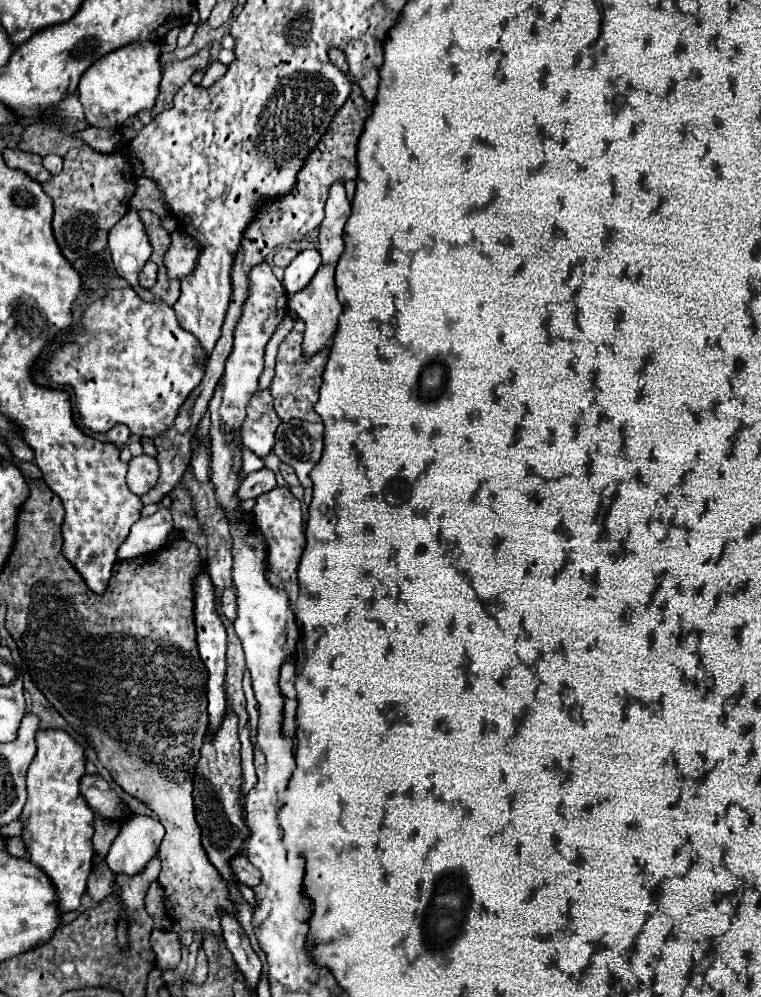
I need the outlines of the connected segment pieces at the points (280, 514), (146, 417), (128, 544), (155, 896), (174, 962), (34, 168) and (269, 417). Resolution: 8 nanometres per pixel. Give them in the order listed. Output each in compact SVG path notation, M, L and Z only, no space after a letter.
M272 488L270 492L256 498L256 506L250 512L250 522L264 534L268 548L268 570L278 574L282 580L290 580L298 568L302 548L306 544L302 534L302 512L300 502L288 488Z
M122 288L110 290L104 298L86 306L80 332L48 356L44 376L54 386L72 386L78 416L94 434L104 434L116 424L126 424L132 434L154 438L172 426L180 404L188 398L192 388L200 384L204 368L204 350L198 340L178 324L174 310L166 302L144 302L132 288Z
M160 508L152 516L140 518L132 528L128 538L118 548L118 560L132 560L140 554L154 552L164 546L164 536L170 532L170 510Z
M156 882L150 884L150 890L146 894L146 910L154 920L160 920L160 916L168 918L168 914L164 914L164 890Z
M156 924L156 930L152 932L150 944L152 950L156 952L156 966L160 970L164 968L176 968L180 962L180 942L178 936L174 932L166 932L162 928L158 928L160 924Z
M8 148L4 152L4 158L6 158L6 164L10 168L26 172L36 182L44 182L48 178L48 172L44 170L42 158L38 154L30 154L30 152L24 152L24 150L10 150Z
M258 390L248 406L246 420L242 424L242 444L256 456L264 458L274 448L274 434L280 426L280 418L272 408L272 396L268 390Z

